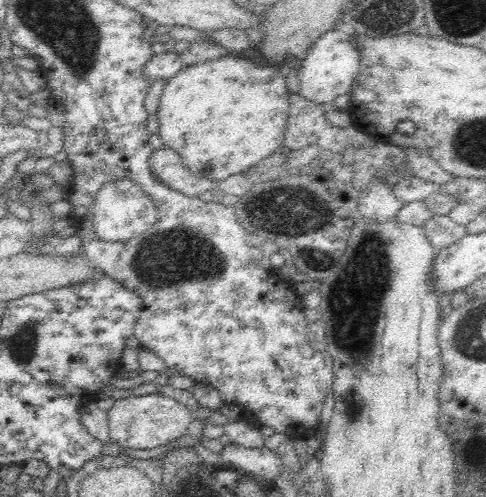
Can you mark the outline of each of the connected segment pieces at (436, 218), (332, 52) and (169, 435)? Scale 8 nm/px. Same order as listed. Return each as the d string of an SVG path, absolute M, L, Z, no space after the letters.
M433 215L428 222L422 224L422 229L434 253L468 234L466 225L456 224L448 215Z
M334 29L326 32L308 49L301 66L297 73L300 82L299 95L317 105L334 101L337 96L346 94L355 86L355 77L360 70L360 51L356 48L354 36Z
M160 393L118 399L108 412L109 441L114 442L121 451L124 448L144 450L162 444L166 445L183 434L187 434L188 426L193 420L193 412L186 406Z

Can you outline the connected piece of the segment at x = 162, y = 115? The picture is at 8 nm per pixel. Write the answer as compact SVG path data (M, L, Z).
M223 56L202 64L184 67L166 80L157 109L159 138L166 148L176 152L190 174L214 181L223 181L244 173L267 158L284 143L288 125L290 92L286 86L258 86L272 76L270 70L260 70L252 60L238 56Z

